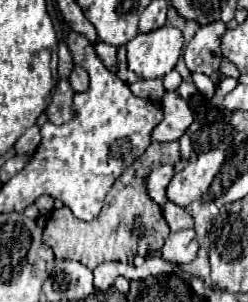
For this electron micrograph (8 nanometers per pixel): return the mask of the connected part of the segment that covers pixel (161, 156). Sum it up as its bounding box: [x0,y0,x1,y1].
[43,141,193,269]

